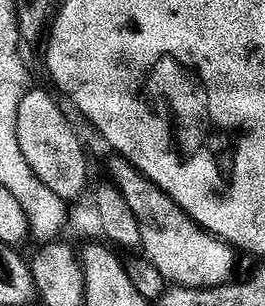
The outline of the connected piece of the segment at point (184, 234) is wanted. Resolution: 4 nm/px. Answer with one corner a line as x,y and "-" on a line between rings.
111,153
106,162
109,181
124,196
132,216
140,224
140,247
145,261
155,266
167,283
176,286
218,286
227,281
234,270
236,251
233,246
207,233
182,211
152,180
148,180
135,166
120,155

